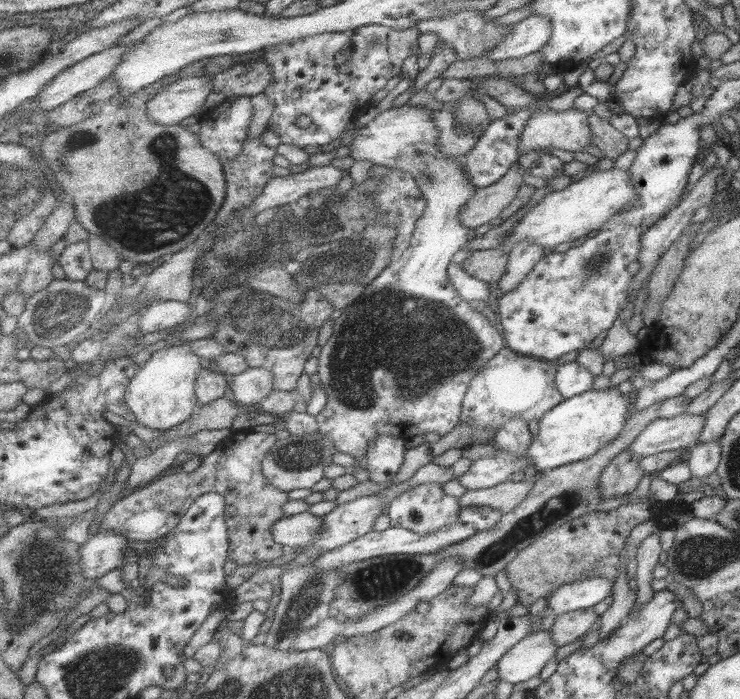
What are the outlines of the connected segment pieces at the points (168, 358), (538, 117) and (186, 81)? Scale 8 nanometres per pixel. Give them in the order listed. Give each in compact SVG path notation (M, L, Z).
M185 342L169 345L153 352L133 377L127 389L126 402L137 421L153 430L170 431L188 421L199 410L197 375L201 373L201 356L197 356Z
M569 107L565 110L553 111L548 109L545 112L535 111L529 119L526 120L518 139L518 154L526 154L530 151L539 150L549 151L560 149L562 151L581 151L589 146L590 133L586 124L589 112L579 111L576 108Z
M183 77L158 92L148 102L147 115L164 126L186 124L194 120L207 96L215 92L213 77Z

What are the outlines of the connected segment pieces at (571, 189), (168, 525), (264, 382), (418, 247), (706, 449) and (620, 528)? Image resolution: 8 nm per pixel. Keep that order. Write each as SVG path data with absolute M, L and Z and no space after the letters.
M611 168L610 170L595 170L579 181L572 182L563 190L549 192L535 206L531 206L519 221L513 226L505 241L497 245L495 250L508 256L513 244L521 240L531 240L537 246L552 248L561 242L576 243L584 239L586 234L605 224L611 215L627 206L636 206L636 193L630 184L626 171Z
M251 430L238 434L232 439L226 439L220 445L216 445L216 448L210 454L202 457L201 464L191 473L171 470L126 497L119 498L99 522L98 532L115 530L117 534L123 534L125 538L133 541L151 542L157 540L157 538L165 537L171 533L181 523L181 519L183 519L189 507L203 494L217 492L225 496L228 504L225 516L230 532L230 560L235 560L237 564L243 565L283 557L287 552L287 546L275 542L273 526L275 526L277 520L287 515L285 514L285 505L289 502L289 494L275 484L269 484L263 471L263 461L265 461L267 453L273 448L277 440L272 435L254 433Z
M263 366L249 367L245 372L231 377L230 396L244 409L254 409L275 390L275 374Z
M406 104L401 107L391 107L377 115L366 127L361 128L354 137L352 144L349 145L349 148L351 148L351 157L354 161L371 162L377 166L390 167L391 169L399 168L406 172L412 172L416 176L417 183L420 184L421 191L428 198L428 208L425 209L423 216L417 222L417 228L415 228L413 240L408 250L401 255L400 259L392 262L381 275L377 276L376 280L373 280L365 288L365 292L355 302L349 304L347 308L342 310L339 318L334 321L333 338L321 348L321 353L318 357L318 372L328 392L327 407L324 409L324 412L321 412L315 418L318 428L335 442L335 446L339 448L340 452L349 454L357 461L364 461L369 450L369 444L373 442L373 438L383 436L383 434L385 436L397 436L397 438L409 440L413 436L427 434L427 432L432 432L443 437L453 432L453 429L457 428L457 425L461 422L464 401L473 378L506 345L504 337L497 332L495 326L491 325L489 318L485 314L475 312L471 304L469 304L469 301L461 296L460 290L457 290L457 287L453 285L453 281L449 278L448 269L452 264L451 260L453 260L453 256L461 251L461 248L463 250L467 242L471 242L471 240L475 240L475 238L480 236L475 232L475 228L469 228L469 226L465 226L461 222L461 208L474 198L479 189L473 186L470 176L464 172L464 162L459 163L457 160L447 161L444 155L438 150L439 130L433 120L432 115L434 112L435 110L430 110L429 108L409 106Z
M719 438L713 442L693 444L688 450L685 463L691 470L692 478L705 478L717 468L720 461Z
M646 499L643 502L640 500L633 503L626 502L609 511L591 511L568 520L559 528L552 529L545 536L533 541L529 546L520 550L508 566L504 568L506 578L516 592L516 604L530 606L539 598L547 599L547 594L551 594L562 584L587 578L587 571L593 569L593 563L597 559L621 553L630 530L635 525L645 522L651 516L652 510L653 503L649 503Z

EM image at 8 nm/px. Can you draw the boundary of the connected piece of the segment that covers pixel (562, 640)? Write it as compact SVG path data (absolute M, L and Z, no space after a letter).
M592 608L559 614L555 617L555 621L549 630L550 640L557 647L572 643L593 630L597 621L598 616L595 615Z

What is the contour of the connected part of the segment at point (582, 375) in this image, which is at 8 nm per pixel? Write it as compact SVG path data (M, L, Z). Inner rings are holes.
M575 361L556 365L555 386L563 399L582 394L591 388L593 379L593 374Z

